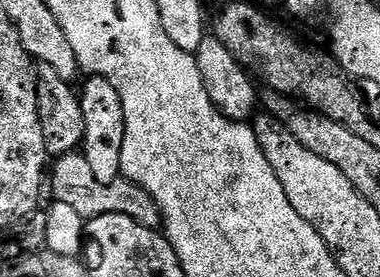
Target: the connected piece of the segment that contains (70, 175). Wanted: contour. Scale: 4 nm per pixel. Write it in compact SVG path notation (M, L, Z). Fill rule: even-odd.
M71 152L67 156L60 156L54 161L49 172L49 192L55 200L67 203L77 214L84 218L100 216L101 214L125 214L146 228L156 230L163 228L163 216L159 213L157 202L147 193L140 184L132 180L117 179L112 184L97 182L89 162L79 152Z

